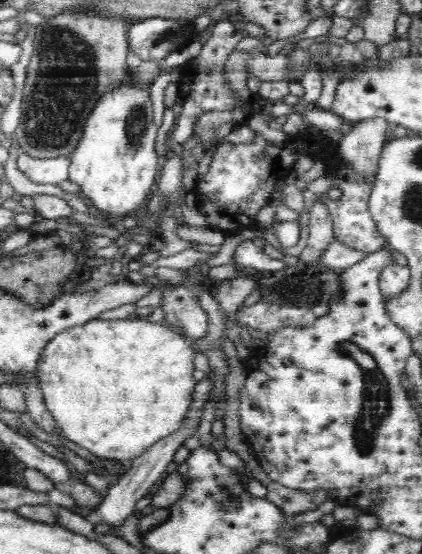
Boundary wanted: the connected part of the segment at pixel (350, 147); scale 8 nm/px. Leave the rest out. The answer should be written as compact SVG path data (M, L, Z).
M364 119L353 124L337 145L344 159L354 167L355 175L364 176L377 171L380 152L386 142L388 121Z

